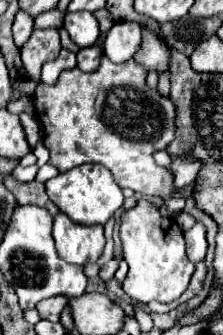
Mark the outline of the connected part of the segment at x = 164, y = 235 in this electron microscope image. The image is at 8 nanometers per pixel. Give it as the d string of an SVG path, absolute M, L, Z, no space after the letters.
M140 199L136 207L126 209L122 213L120 223L120 241L122 241L122 257L130 267L122 287L130 299L140 303L150 301L170 303L188 289L194 265L192 261L188 261L186 255L184 233L174 219L164 219L160 215L160 207L156 207L146 199Z

